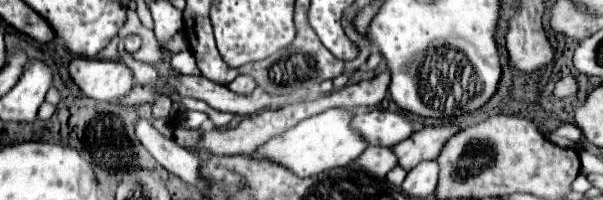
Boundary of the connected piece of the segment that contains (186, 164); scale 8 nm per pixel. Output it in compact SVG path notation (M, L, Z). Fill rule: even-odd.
M140 118L136 122L136 136L142 142L142 146L154 156L158 164L162 164L168 172L180 176L188 184L200 184L198 168L200 160L198 154L178 146L174 140L164 138L150 120Z

